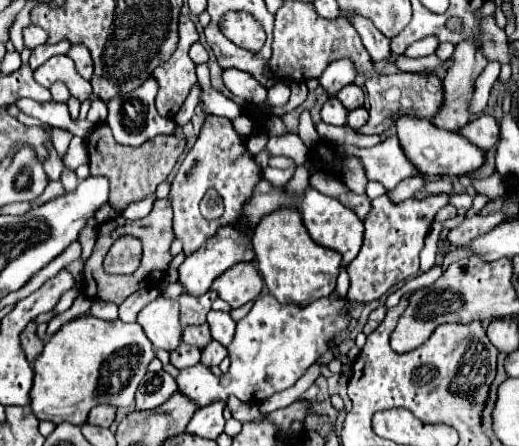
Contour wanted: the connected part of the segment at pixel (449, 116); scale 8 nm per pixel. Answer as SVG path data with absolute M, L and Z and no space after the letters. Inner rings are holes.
M462 41L454 47L454 53L450 57L452 67L448 69L448 75L444 77L444 109L432 119L434 125L438 125L440 129L448 129L448 131L456 131L462 125L466 125L470 121L470 101L474 97L474 89L476 89L476 79L480 77L480 73L484 71L486 63L484 57L480 57L480 49L474 41Z

